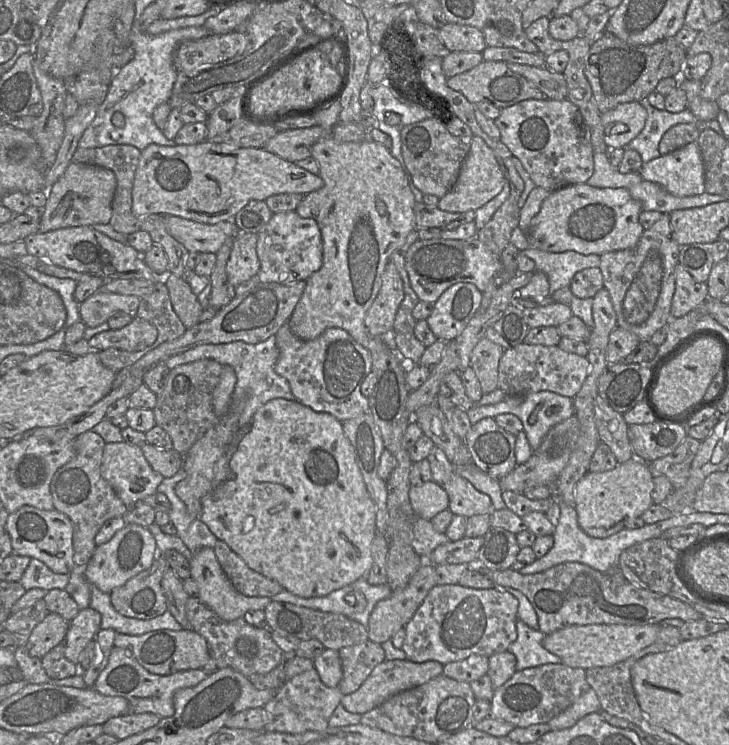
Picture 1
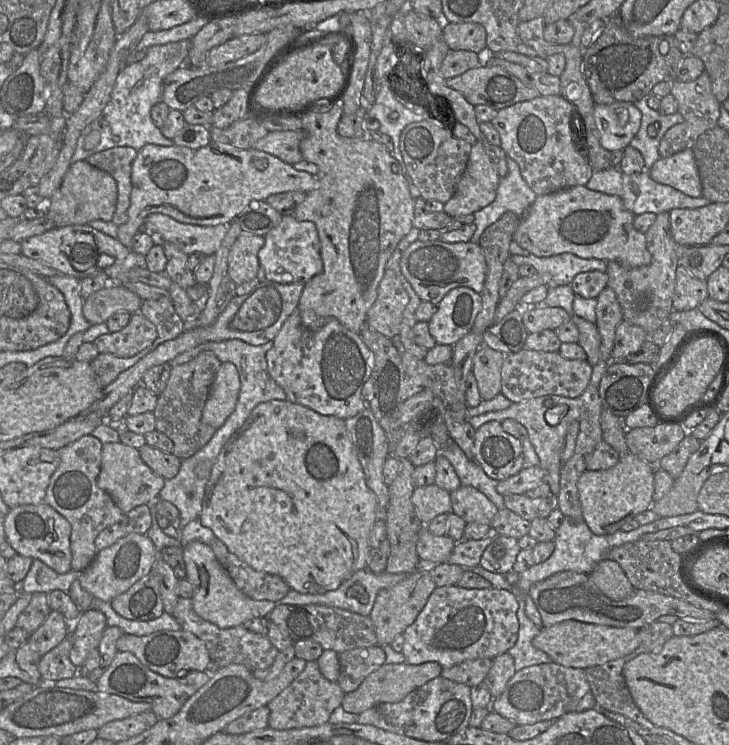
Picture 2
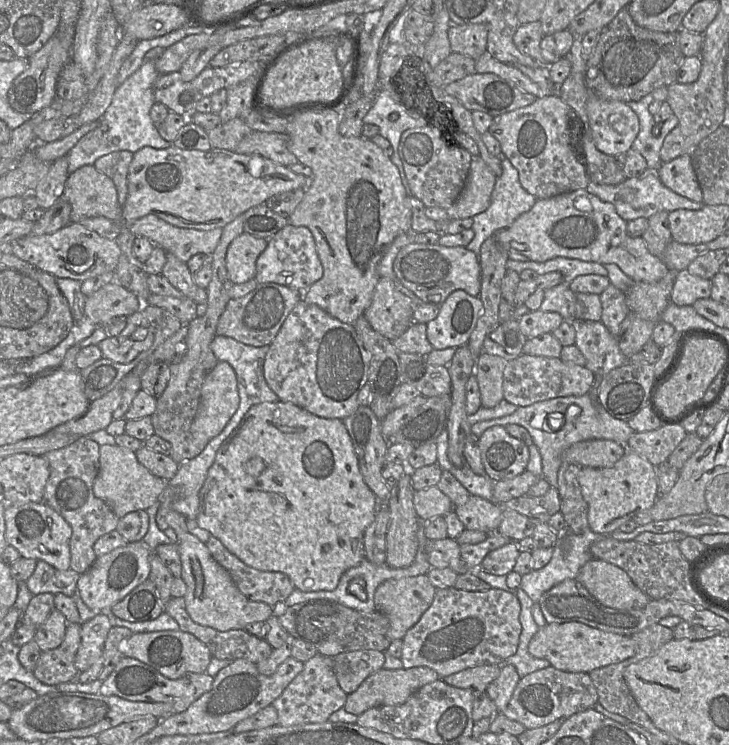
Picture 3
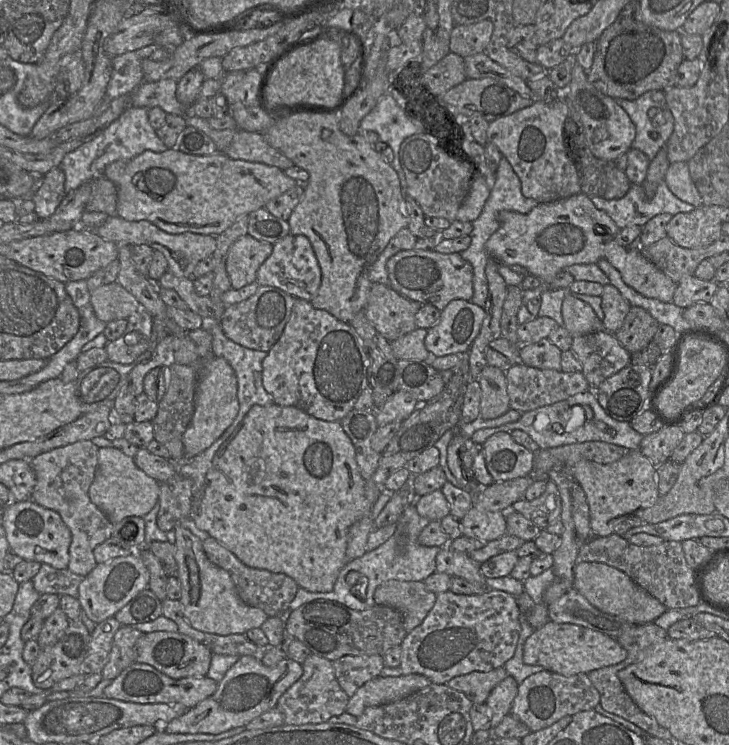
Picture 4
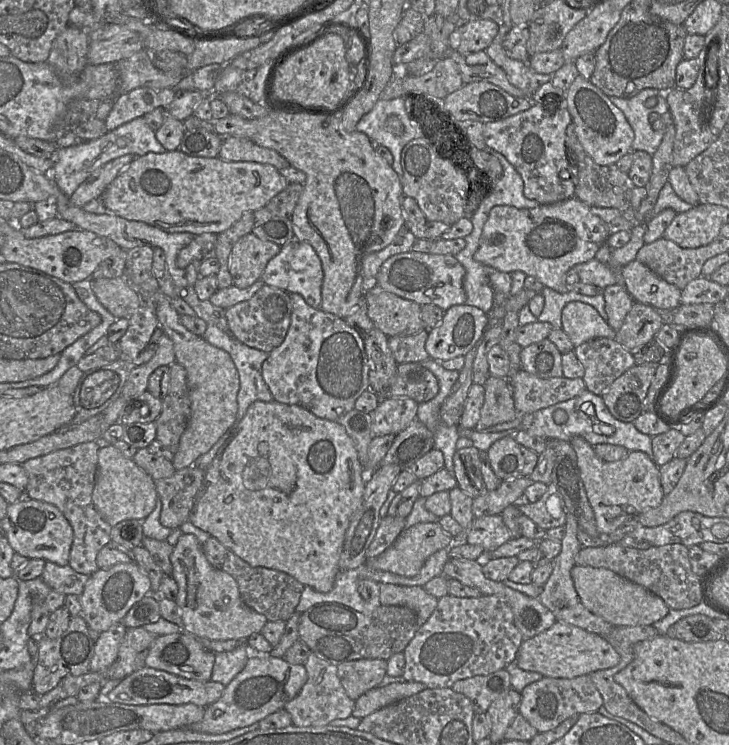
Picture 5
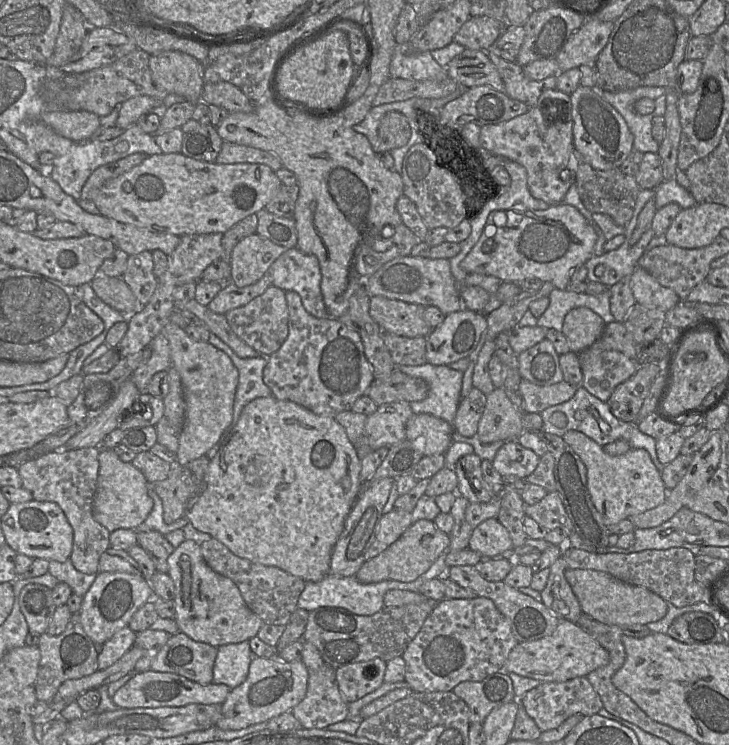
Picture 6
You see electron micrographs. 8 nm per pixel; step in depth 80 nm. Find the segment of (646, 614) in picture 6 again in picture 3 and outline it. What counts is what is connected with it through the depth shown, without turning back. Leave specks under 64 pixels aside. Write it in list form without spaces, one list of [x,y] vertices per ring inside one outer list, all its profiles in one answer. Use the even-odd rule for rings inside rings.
[[[593,558],[580,569],[576,579],[603,605],[614,609],[642,609],[650,598],[620,567]]]

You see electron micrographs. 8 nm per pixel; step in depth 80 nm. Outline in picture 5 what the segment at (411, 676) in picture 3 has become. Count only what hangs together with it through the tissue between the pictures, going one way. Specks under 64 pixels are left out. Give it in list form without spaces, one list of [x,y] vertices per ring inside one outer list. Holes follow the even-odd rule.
[[[414,681],[393,682],[385,686],[375,687],[354,701],[352,716],[362,719],[387,705],[417,694],[424,689],[426,689],[425,684]]]

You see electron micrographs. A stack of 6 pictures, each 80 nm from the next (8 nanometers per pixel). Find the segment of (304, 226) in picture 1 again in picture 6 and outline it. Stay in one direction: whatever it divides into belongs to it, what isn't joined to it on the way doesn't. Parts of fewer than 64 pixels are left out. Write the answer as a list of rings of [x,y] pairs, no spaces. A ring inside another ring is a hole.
[[[297,247],[287,249],[272,263],[268,273],[273,286],[299,294],[303,307],[310,315],[320,319],[329,317],[320,289],[322,278],[320,266],[314,255],[305,254]]]

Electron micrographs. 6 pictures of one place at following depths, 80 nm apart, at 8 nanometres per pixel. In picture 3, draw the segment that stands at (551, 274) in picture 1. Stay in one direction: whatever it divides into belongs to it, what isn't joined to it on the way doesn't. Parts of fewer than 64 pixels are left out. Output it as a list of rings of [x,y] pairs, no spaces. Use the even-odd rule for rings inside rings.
[[[557,257],[545,262],[518,261],[508,258],[507,269],[522,272],[525,269],[535,271],[537,275],[549,272],[560,272],[563,275],[563,283],[570,284],[576,277],[586,274],[607,276],[607,270],[603,264],[586,262],[578,259]]]

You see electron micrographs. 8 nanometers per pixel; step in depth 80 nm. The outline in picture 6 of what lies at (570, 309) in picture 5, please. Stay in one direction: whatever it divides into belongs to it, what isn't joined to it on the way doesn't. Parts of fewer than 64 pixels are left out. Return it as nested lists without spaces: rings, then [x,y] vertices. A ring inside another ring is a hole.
[[[577,307],[566,314],[562,333],[567,339],[570,351],[579,353],[600,338],[605,326],[606,323],[594,311]]]

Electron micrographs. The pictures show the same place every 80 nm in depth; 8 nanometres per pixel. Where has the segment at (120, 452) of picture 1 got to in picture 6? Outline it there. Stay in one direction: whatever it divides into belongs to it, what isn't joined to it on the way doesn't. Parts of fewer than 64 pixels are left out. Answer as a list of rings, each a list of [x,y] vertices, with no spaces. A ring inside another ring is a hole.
[[[101,449],[98,456],[99,472],[92,502],[93,518],[110,533],[117,529],[137,529],[153,508],[149,496],[150,484],[143,473],[131,462],[121,461],[113,449]]]

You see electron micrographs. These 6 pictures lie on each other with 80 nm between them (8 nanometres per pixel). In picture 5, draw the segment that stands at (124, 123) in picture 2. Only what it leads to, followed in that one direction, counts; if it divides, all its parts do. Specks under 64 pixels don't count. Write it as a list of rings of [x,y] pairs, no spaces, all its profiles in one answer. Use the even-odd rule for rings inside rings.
[[[139,117],[108,131],[95,140],[89,142],[80,140],[75,145],[58,149],[54,157],[54,166],[49,175],[58,188],[67,197],[70,197],[97,169],[112,160],[125,155],[141,157],[149,152],[162,154],[165,151],[166,149],[156,139],[155,132],[147,125],[144,117]]]

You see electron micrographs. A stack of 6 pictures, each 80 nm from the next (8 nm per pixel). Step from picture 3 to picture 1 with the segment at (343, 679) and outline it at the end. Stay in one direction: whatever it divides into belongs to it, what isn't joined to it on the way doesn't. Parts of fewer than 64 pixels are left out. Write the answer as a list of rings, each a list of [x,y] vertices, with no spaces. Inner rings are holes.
[[[371,640],[343,647],[338,652],[343,672],[339,689],[343,695],[358,690],[372,670],[386,660],[381,644]]]

